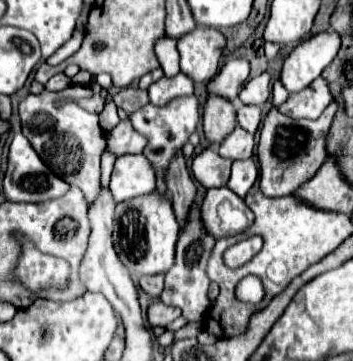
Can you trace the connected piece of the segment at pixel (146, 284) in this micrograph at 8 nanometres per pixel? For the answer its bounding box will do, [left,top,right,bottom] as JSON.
[140,275,164,299]

